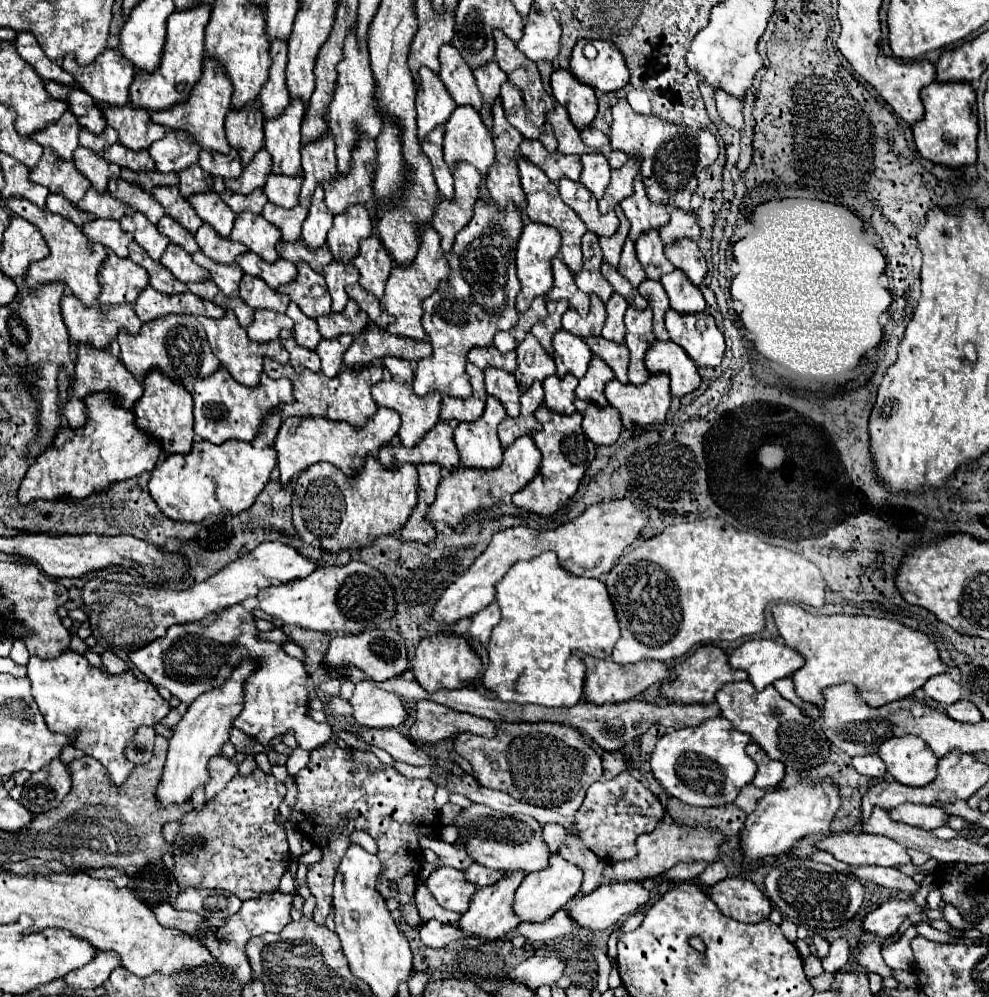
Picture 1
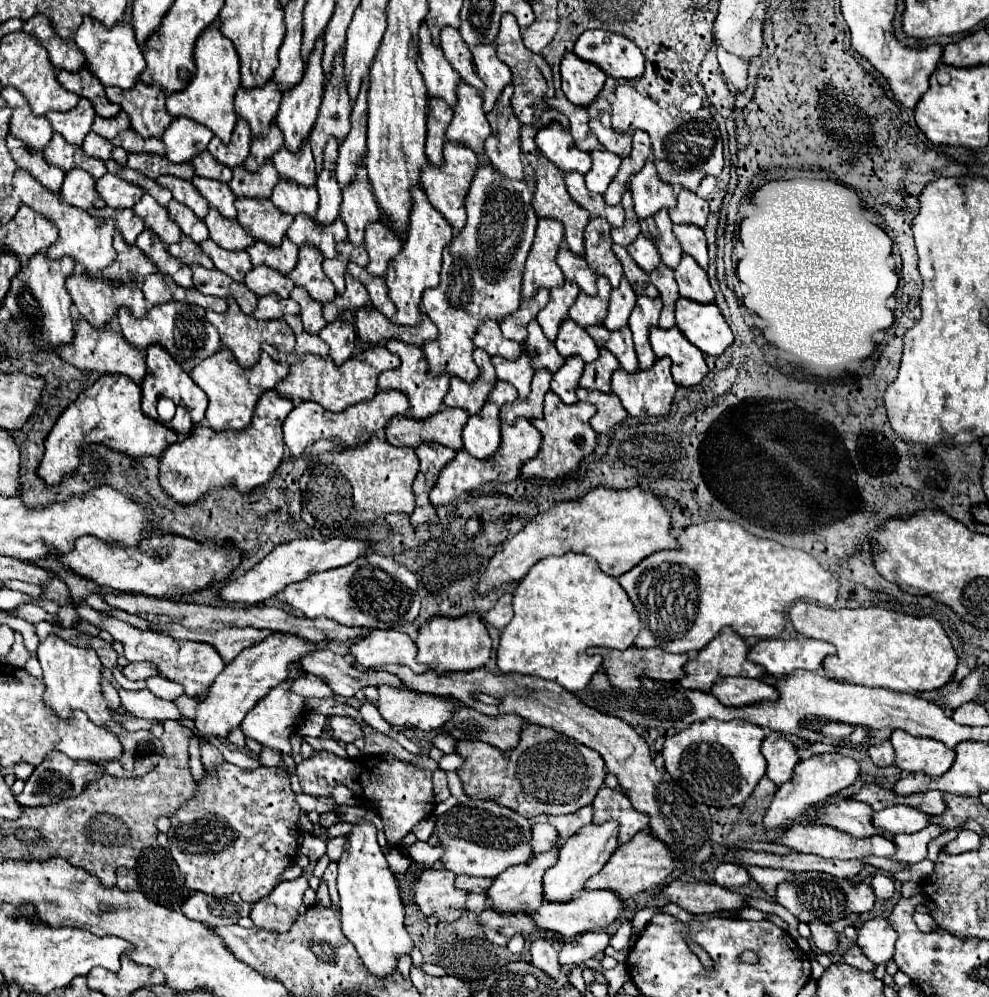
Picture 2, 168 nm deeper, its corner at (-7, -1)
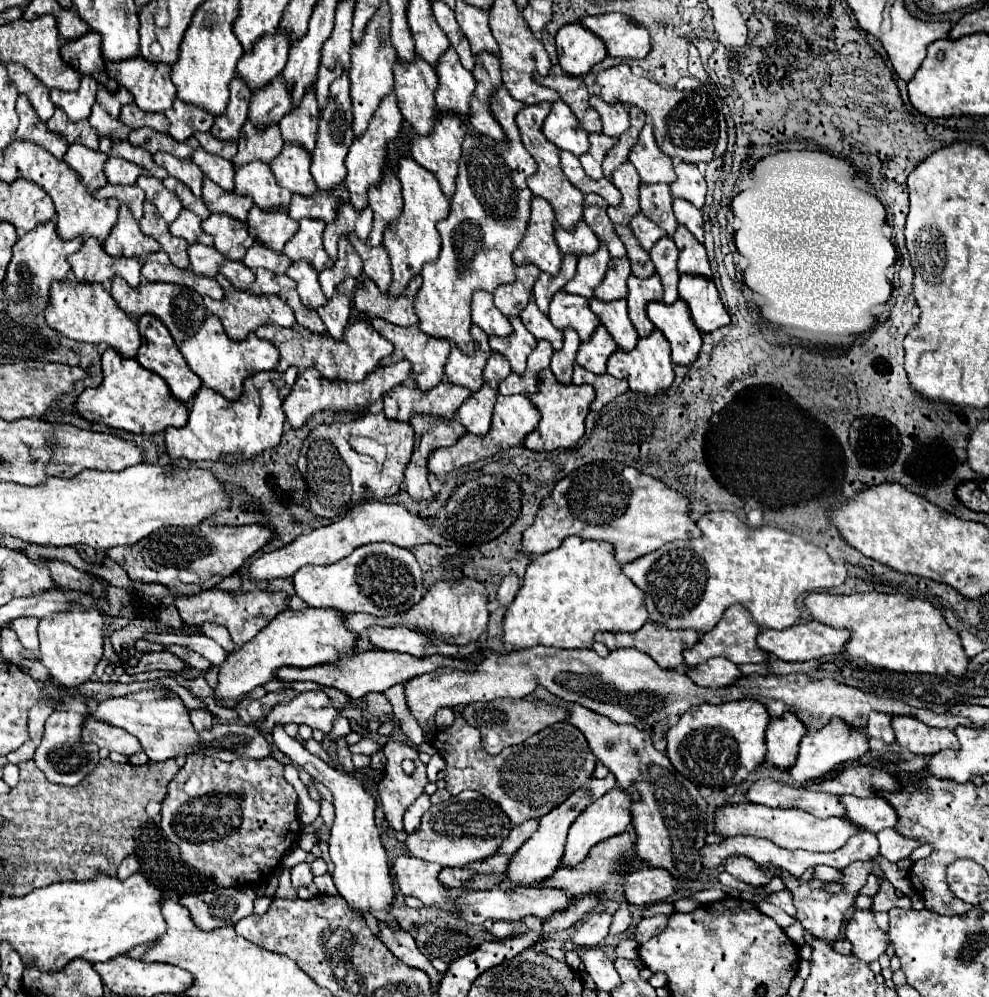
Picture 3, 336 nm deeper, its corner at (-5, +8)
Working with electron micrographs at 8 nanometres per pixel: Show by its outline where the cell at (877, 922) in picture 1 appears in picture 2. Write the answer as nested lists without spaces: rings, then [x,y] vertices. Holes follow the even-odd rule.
[[[874,917],[858,929],[856,945],[860,945],[864,955],[870,957],[874,963],[890,961],[894,955],[894,943],[896,929],[890,925],[888,917]]]

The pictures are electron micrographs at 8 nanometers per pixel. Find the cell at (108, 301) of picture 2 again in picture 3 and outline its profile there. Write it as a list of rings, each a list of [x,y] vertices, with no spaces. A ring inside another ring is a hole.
[[[86,238],[82,248],[78,252],[70,254],[68,262],[72,266],[72,272],[74,272],[76,280],[80,280],[80,282],[110,282],[114,276],[122,276],[134,288],[140,284],[142,260],[140,258],[112,258],[104,252],[102,244],[96,238]]]

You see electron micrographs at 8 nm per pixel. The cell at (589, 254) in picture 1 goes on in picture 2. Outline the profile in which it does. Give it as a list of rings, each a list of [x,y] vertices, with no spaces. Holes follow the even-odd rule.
[[[600,217],[590,219],[584,233],[584,245],[586,245],[584,259],[596,277],[606,277],[612,289],[616,289],[622,279],[622,265],[612,253],[610,229],[612,227],[604,219]]]

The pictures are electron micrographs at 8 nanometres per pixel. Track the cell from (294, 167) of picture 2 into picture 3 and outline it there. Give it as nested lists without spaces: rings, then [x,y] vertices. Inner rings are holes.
[[[308,86],[302,102],[280,120],[280,130],[284,142],[296,142],[312,152],[318,130],[318,102],[314,86]]]

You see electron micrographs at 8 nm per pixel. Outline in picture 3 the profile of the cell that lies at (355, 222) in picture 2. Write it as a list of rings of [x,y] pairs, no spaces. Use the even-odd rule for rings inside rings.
[[[392,90],[384,96],[380,106],[376,108],[376,114],[372,116],[372,122],[368,124],[366,132],[362,136],[358,136],[354,140],[354,144],[350,146],[350,152],[348,152],[348,158],[346,158],[346,168],[348,168],[346,186],[350,190],[350,202],[356,206],[356,210],[362,210],[362,208],[368,206],[368,188],[372,184],[380,182],[380,178],[382,178],[382,168],[386,164],[386,146],[398,134],[400,122],[402,122],[402,114],[398,110],[396,94]]]

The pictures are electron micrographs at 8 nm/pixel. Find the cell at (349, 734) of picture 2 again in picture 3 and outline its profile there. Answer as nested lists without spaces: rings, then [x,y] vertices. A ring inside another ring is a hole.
[[[302,692],[292,700],[280,702],[276,704],[264,718],[264,722],[256,722],[256,726],[264,732],[264,734],[272,734],[274,726],[284,726],[288,722],[294,724],[308,724],[310,728],[318,728],[324,734],[328,734],[332,730],[334,718],[338,716],[338,712],[334,710],[330,698],[320,692]]]

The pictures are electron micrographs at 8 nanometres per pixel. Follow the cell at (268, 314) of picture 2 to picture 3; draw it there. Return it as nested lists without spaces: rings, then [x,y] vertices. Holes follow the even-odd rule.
[[[266,268],[256,270],[256,280],[250,286],[252,294],[278,294],[282,288],[296,288],[296,282],[286,274],[272,274]]]

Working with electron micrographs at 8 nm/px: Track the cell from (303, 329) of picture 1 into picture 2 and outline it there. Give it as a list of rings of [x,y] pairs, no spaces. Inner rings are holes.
[[[294,287],[292,295],[290,295],[298,305],[300,305],[300,319],[306,331],[310,331],[312,335],[318,335],[322,327],[326,327],[326,321],[322,319],[322,305],[314,303],[306,291],[302,291],[302,287]]]

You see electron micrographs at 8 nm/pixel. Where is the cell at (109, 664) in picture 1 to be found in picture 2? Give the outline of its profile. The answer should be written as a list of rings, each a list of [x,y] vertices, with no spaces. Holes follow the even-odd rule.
[[[128,663],[122,673],[132,679],[132,681],[138,681],[138,679],[148,679],[152,675],[156,675],[154,667],[150,667],[150,663]]]

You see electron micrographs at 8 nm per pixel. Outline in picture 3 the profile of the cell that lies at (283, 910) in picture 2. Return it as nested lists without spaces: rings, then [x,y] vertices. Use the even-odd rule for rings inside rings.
[[[308,862],[296,864],[296,866],[290,870],[290,874],[292,874],[292,886],[294,886],[294,888],[308,886],[308,884],[312,882],[312,878],[314,878],[314,874],[312,874],[312,870],[310,870],[310,864],[308,864]]]

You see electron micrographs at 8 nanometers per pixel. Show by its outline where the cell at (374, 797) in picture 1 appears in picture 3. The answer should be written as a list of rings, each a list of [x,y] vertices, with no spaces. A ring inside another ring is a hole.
[[[388,742],[384,754],[388,762],[386,774],[378,782],[378,796],[382,800],[382,806],[386,808],[386,820],[394,830],[402,830],[402,814],[424,792],[424,786],[428,784],[426,766],[420,762],[416,748],[402,742]],[[406,758],[416,764],[412,774],[406,774],[402,770],[402,760]]]

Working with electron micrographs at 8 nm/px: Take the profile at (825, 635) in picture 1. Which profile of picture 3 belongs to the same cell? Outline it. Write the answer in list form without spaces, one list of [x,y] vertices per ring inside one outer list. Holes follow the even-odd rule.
[[[814,592],[804,600],[804,606],[812,612],[814,620],[832,628],[852,630],[852,638],[846,646],[846,654],[866,658],[872,666],[896,670],[896,672],[928,672],[936,676],[962,676],[970,658],[966,656],[960,636],[948,626],[942,612],[928,600],[908,598],[904,594],[832,594]]]

